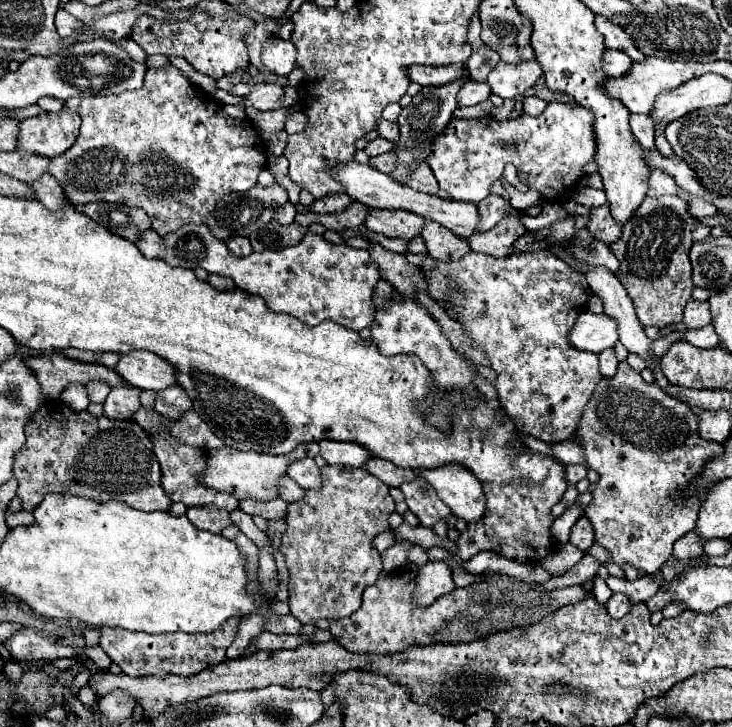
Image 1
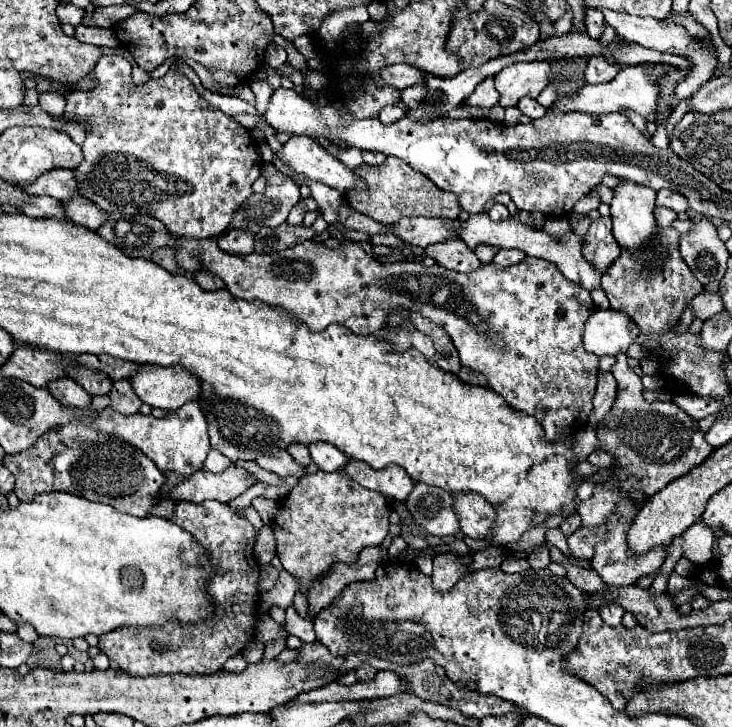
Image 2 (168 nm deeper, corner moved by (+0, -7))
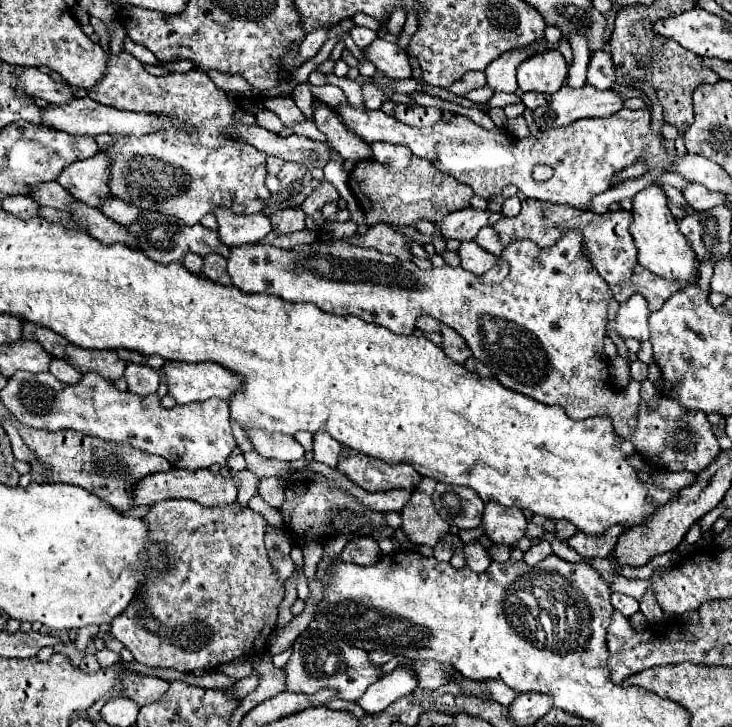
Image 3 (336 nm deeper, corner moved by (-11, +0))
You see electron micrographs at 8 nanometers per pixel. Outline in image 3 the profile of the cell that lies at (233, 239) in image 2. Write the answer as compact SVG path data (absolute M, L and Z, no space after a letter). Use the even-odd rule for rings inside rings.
M217 209L217 233L219 239L227 247L235 245L245 245L245 243L259 243L269 231L271 231L271 221L263 213L253 213L253 215L235 215L229 209Z

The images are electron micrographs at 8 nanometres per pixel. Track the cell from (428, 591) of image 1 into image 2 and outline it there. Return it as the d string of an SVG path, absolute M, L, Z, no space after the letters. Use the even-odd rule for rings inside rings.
M456 552L438 554L434 558L434 572L432 582L440 592L448 592L458 580L462 580L468 574L468 568L460 562L460 556Z

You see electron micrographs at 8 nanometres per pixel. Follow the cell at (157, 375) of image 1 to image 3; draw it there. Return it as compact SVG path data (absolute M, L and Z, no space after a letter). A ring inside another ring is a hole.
M165 361L161 373L167 379L167 393L179 403L207 401L211 397L229 399L239 389L239 379L217 363Z

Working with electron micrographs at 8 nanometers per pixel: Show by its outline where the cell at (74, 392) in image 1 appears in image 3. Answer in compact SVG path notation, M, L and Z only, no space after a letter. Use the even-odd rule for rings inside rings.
M53 359L49 371L61 381L61 383L69 383L75 385L81 381L81 373L77 369L73 369L69 363L65 363L63 359Z

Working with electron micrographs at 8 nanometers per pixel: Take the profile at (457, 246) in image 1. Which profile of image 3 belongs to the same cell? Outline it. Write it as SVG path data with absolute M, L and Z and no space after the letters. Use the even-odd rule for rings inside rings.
M475 241L461 243L457 253L461 257L461 267L471 271L471 273L475 273L475 275L483 275L495 263L495 257L491 253L487 253L485 249L481 249Z

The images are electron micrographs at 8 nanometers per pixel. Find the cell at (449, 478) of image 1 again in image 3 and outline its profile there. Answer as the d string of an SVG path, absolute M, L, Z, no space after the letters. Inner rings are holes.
M491 501L483 511L483 529L493 543L513 545L525 535L527 519L521 509L509 509Z

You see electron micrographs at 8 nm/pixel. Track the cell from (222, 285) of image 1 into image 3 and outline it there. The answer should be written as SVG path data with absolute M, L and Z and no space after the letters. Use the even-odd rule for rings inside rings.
M209 253L207 257L203 257L203 273L215 283L221 283L221 285L231 283L231 277L227 273L227 261L217 253Z

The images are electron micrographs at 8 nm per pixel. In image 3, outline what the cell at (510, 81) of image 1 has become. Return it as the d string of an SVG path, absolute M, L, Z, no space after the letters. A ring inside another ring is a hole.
M557 49L537 53L517 67L517 83L523 91L555 93L565 83L565 77L567 65Z

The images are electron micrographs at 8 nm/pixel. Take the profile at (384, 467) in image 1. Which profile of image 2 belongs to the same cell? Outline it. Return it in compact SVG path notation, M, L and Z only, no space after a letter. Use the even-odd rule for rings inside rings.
M350 460L344 468L342 468L348 476L352 476L354 482L358 482L360 486L368 488L368 490L376 490L388 498L394 500L406 500L408 494L414 488L412 478L404 472L404 468L400 466L386 466L382 470L374 470L364 462L358 460Z

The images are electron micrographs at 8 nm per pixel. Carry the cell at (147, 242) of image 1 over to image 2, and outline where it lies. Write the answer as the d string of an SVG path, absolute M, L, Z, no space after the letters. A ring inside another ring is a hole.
M158 248L152 254L152 260L156 264L160 264L162 268L166 268L168 272L172 272L172 274L178 274L180 272L180 268L176 264L176 250L172 250L172 248Z

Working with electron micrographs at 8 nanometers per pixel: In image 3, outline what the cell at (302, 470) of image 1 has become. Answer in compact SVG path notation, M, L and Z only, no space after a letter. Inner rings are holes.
M249 429L247 431L255 451L267 459L279 459L279 461L297 461L305 455L305 449L295 441L291 435L283 433L265 433L261 429Z

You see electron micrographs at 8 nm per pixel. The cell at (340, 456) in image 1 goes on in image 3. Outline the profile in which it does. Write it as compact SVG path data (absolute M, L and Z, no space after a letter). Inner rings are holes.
M317 431L313 435L313 453L315 453L315 461L335 469L339 453L343 453L343 445L335 441L327 431Z

